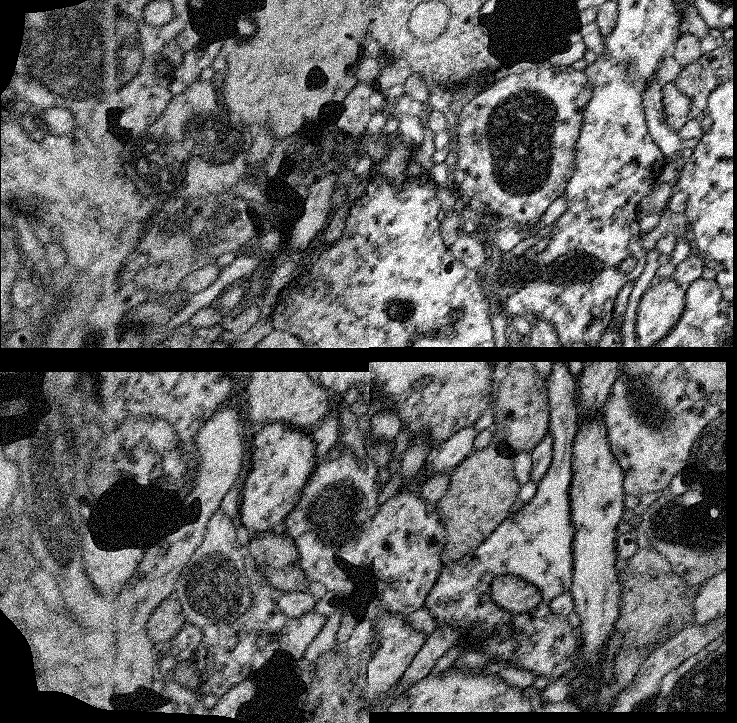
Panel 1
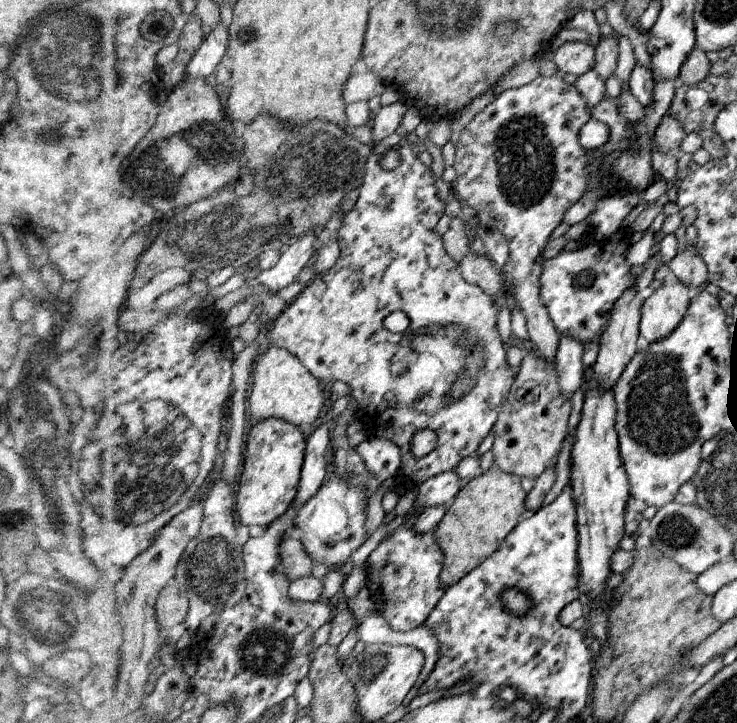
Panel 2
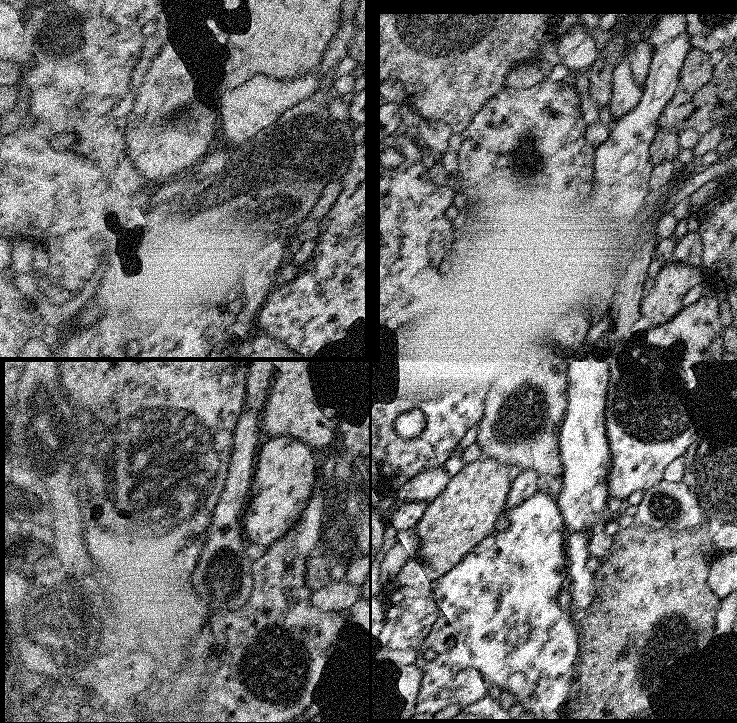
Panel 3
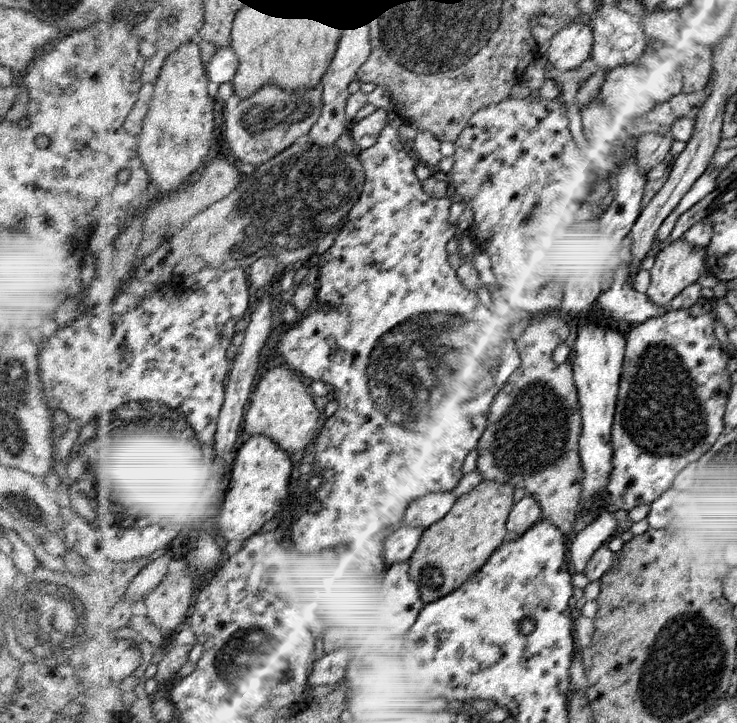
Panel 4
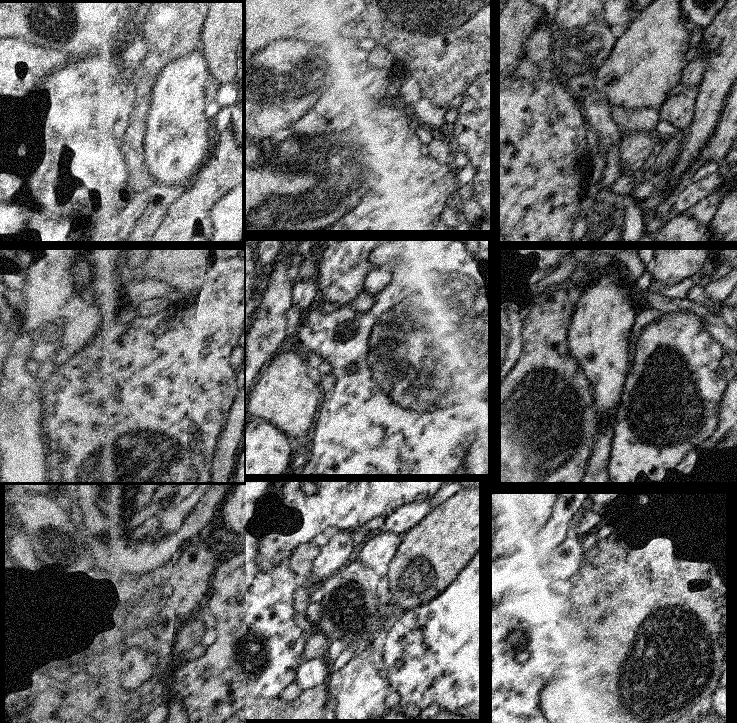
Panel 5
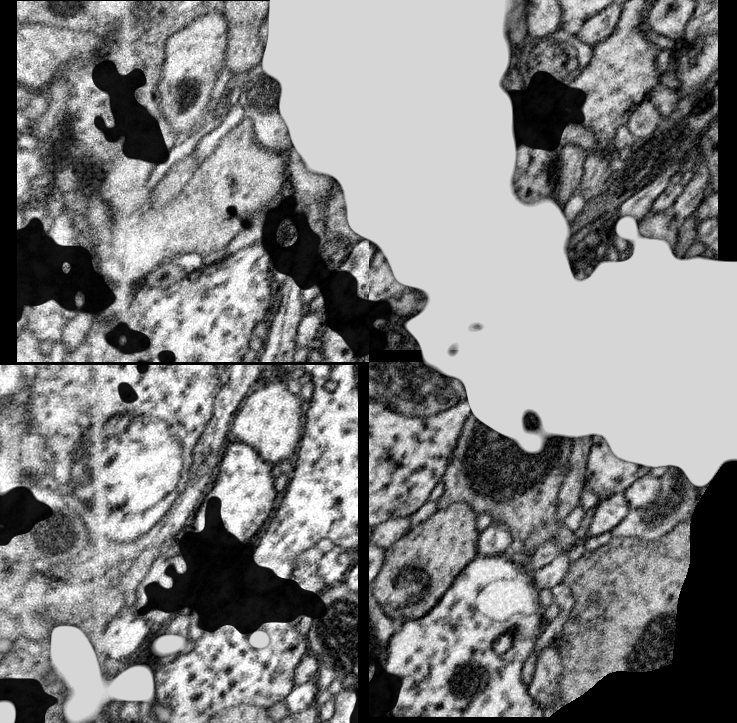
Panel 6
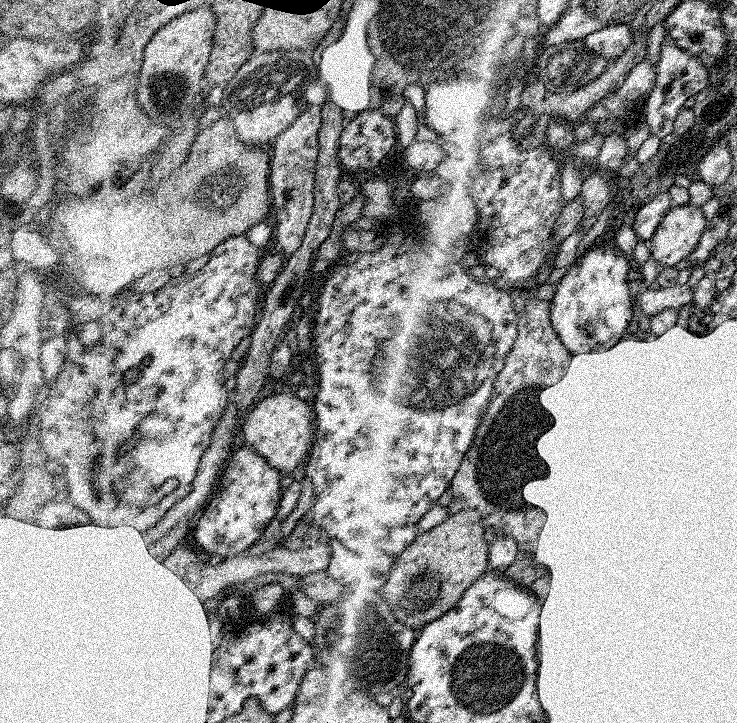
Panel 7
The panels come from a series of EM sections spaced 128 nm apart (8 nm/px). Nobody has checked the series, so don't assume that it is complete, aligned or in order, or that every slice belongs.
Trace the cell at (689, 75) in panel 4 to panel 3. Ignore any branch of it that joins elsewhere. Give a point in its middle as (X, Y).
(698, 70)

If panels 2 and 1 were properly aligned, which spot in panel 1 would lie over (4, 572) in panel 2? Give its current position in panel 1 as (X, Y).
(4, 582)

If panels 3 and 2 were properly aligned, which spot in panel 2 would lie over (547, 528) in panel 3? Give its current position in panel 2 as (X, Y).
(554, 547)

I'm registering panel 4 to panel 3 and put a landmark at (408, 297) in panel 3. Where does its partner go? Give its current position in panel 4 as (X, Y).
(401, 305)

